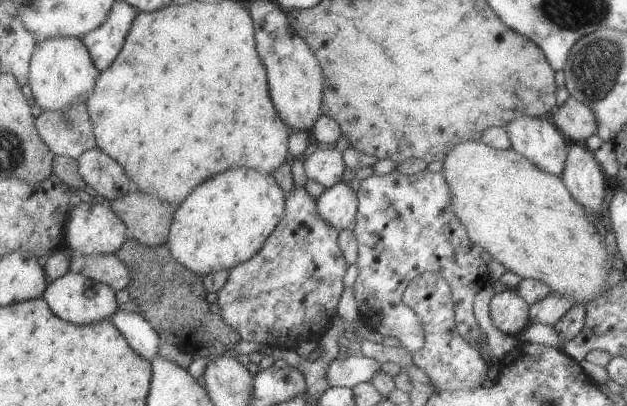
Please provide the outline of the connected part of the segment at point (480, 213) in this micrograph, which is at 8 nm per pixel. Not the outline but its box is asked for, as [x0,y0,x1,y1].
[442,141,610,304]

